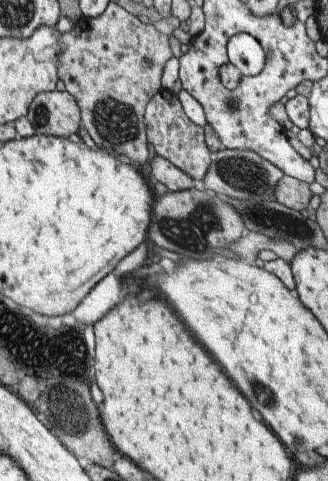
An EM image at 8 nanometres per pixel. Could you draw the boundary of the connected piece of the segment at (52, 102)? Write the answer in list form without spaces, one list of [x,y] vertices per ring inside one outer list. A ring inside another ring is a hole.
[[[66,90],[38,94],[26,117],[36,134],[74,138],[80,127],[77,99]]]

